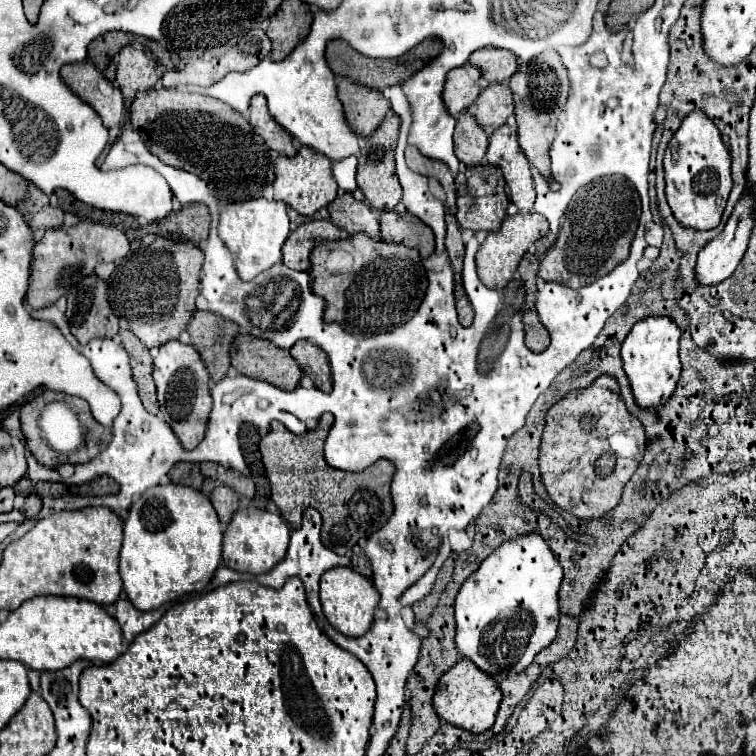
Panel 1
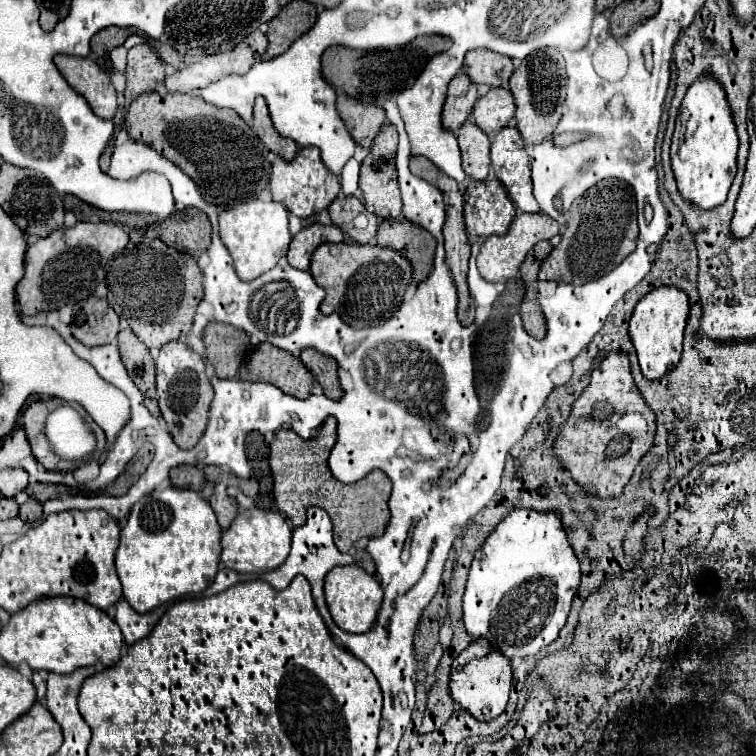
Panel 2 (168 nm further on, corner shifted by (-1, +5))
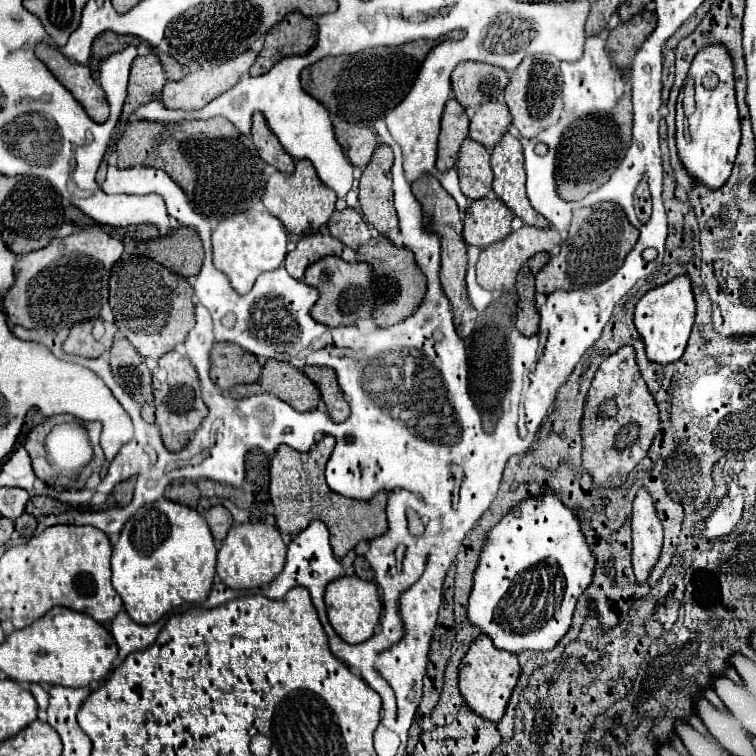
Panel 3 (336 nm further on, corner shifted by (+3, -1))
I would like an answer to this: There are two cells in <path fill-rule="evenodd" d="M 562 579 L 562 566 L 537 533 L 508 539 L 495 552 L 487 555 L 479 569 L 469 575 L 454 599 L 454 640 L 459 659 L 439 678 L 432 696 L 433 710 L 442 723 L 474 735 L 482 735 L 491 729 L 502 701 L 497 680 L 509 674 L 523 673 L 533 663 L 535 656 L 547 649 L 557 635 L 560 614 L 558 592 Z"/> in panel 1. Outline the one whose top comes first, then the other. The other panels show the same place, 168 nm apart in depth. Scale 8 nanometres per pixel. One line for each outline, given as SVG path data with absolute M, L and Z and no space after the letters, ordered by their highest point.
M540 534L520 535L501 544L484 558L479 569L469 575L454 599L454 640L459 658L472 660L477 668L496 680L509 674L523 673L557 635L560 614L558 592L562 579L562 566Z
M459 658L450 670L437 681L432 706L442 723L467 733L482 735L494 725L502 694L496 679L477 668L472 660Z

